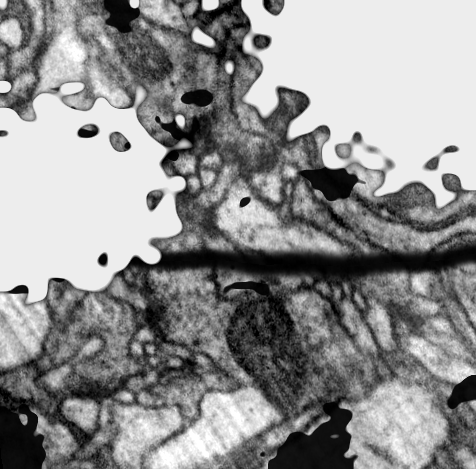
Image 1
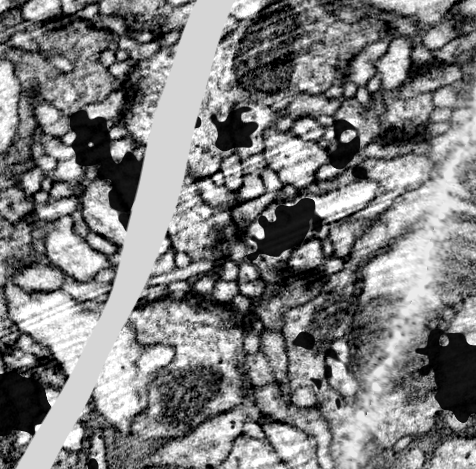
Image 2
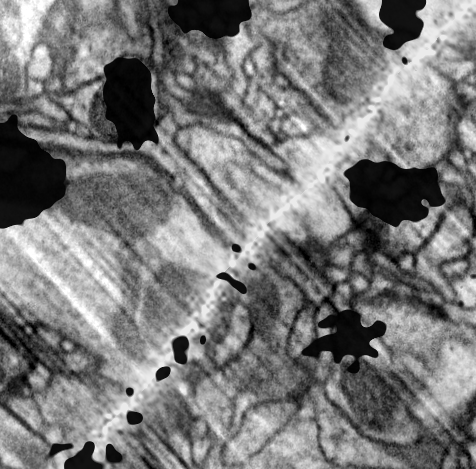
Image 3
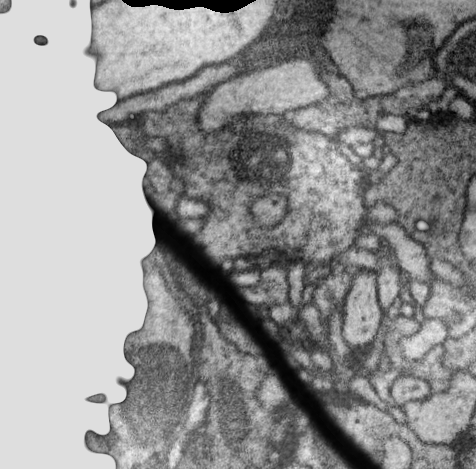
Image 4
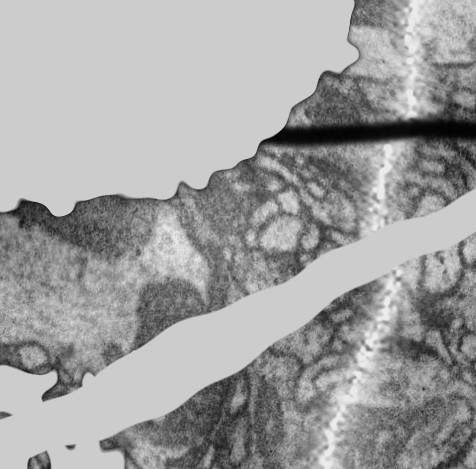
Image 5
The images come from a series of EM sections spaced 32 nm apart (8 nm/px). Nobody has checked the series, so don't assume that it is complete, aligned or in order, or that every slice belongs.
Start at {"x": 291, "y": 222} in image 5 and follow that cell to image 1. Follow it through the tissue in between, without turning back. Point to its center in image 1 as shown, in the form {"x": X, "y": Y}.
{"x": 269, "y": 181}

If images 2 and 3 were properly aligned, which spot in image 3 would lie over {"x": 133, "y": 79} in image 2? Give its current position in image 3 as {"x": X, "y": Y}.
{"x": 455, "y": 101}

